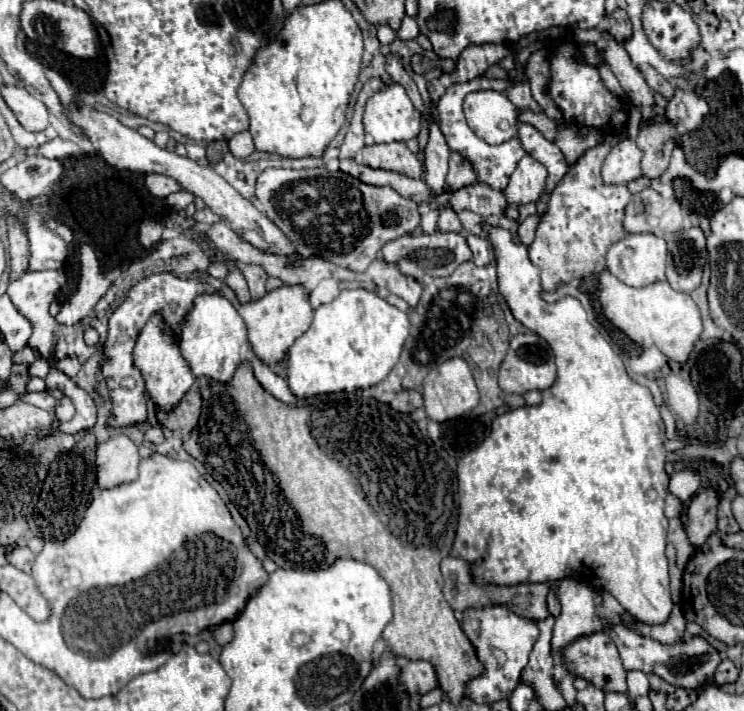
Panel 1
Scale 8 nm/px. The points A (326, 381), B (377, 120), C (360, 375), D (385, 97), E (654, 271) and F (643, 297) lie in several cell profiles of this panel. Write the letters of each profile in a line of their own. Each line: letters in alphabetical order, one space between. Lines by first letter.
A C
B D
E
F

